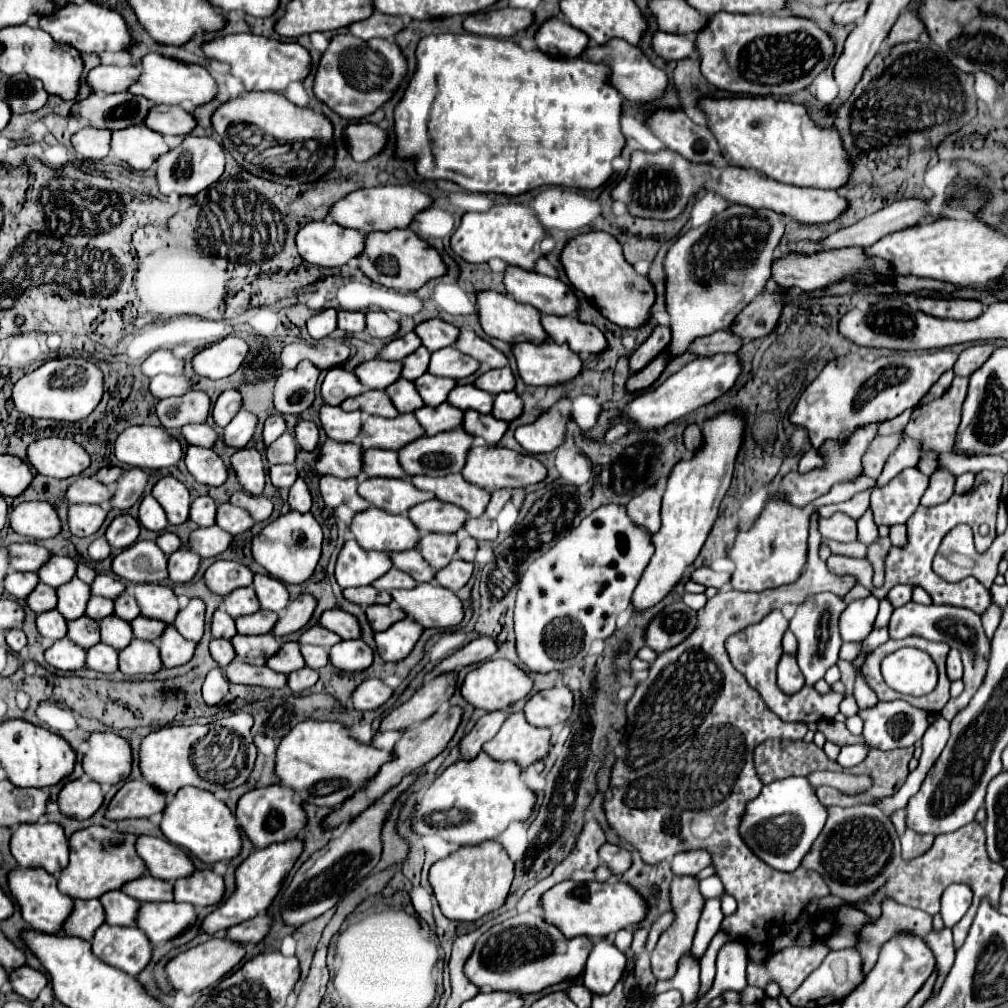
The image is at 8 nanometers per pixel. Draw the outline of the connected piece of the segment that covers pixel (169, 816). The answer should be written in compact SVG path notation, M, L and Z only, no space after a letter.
M196 787L180 789L168 801L160 829L170 843L190 851L194 857L198 857L204 863L214 865L218 861L230 861L238 857L242 851L242 835L232 811L220 799L216 799L212 793L204 789L196 789Z

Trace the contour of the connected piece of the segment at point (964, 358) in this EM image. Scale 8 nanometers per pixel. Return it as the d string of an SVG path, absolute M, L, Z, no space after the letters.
M990 343L964 349L954 365L954 375L960 375L960 377L972 375L978 367L982 367L986 363L986 359L992 355L992 351L994 351L994 345L990 345Z

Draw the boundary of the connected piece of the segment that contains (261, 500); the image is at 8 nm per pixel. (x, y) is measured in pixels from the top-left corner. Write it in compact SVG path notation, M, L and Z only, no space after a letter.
M238 491L230 497L232 505L238 505L246 511L250 511L254 521L266 521L272 513L272 501L262 495L248 495L246 491Z

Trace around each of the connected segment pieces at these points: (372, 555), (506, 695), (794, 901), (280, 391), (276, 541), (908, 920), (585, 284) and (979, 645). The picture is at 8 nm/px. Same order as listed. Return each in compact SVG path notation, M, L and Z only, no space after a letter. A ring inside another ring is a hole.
M348 539L336 561L336 581L342 589L362 587L392 569L390 555L384 551L364 551L356 539Z
M490 659L480 663L474 671L470 671L462 683L462 695L468 703L472 703L476 709L482 711L498 711L504 709L520 699L524 699L530 689L532 689L534 681L528 677L526 671L522 671L518 665L514 665L508 659Z
M812 513L810 519L810 541L808 541L808 565L802 577L778 589L770 589L764 593L740 593L728 585L717 590L716 597L708 599L706 607L698 611L698 627L696 631L680 645L670 651L658 653L658 659L650 665L650 675L636 687L636 693L628 701L628 725L624 735L626 753L616 761L612 771L612 799L604 803L608 823L612 829L624 839L630 841L642 855L642 859L650 865L660 861L670 861L680 851L692 849L708 849L712 853L712 865L716 867L716 875L724 883L724 891L738 901L738 909L734 915L724 917L722 927L726 927L738 939L750 939L754 943L764 943L772 939L778 931L788 927L804 909L804 905L812 897L826 897L828 885L820 877L820 873L800 867L794 873L780 873L768 867L762 859L758 859L750 847L740 837L738 825L744 815L744 807L748 801L756 799L762 789L762 783L756 775L752 763L754 745L760 745L766 739L802 739L806 735L806 725L802 723L784 723L776 713L768 711L768 705L756 695L756 691L748 685L744 675L736 671L730 663L730 657L724 649L724 641L736 631L758 623L768 611L782 609L786 603L800 605L806 595L834 591L844 597L854 585L852 577L832 575L826 563L818 557L818 545L822 535L818 531L818 513ZM692 821L714 821L714 829L706 837L698 837L692 833Z
M302 361L296 369L284 369L274 387L274 407L278 413L300 415L316 397L316 381L320 369L314 363Z
M290 511L266 525L252 541L254 559L276 579L284 583L304 583L316 569L322 551L322 527L312 513Z
M892 899L884 901L884 913L880 919L874 919L870 925L862 929L864 939L856 945L860 949L862 961L864 961L864 973L872 971L876 965L880 947L892 939L892 935L898 935L900 931L916 937L924 937L932 929L932 917L920 909L898 905Z
M592 231L572 239L562 251L562 265L574 289L582 291L590 301L604 309L604 317L620 327L642 327L650 321L652 305L656 301L654 285L648 275L640 275L622 255L620 243L602 231Z
M910 601L904 607L894 609L892 619L890 619L890 637L892 639L906 639L910 635L918 635L918 637L924 637L924 639L930 639L930 641L944 641L950 647L960 649L962 663L964 663L964 677L962 677L964 691L960 693L960 697L948 701L948 705L942 711L942 715L950 721L950 719L954 719L954 715L958 711L962 711L970 703L972 695L978 691L978 687L984 681L984 675L988 671L990 641L988 641L988 637L982 629L980 615L974 613L974 611L962 609L962 607L948 607L948 605L928 605L926 607L926 605Z

